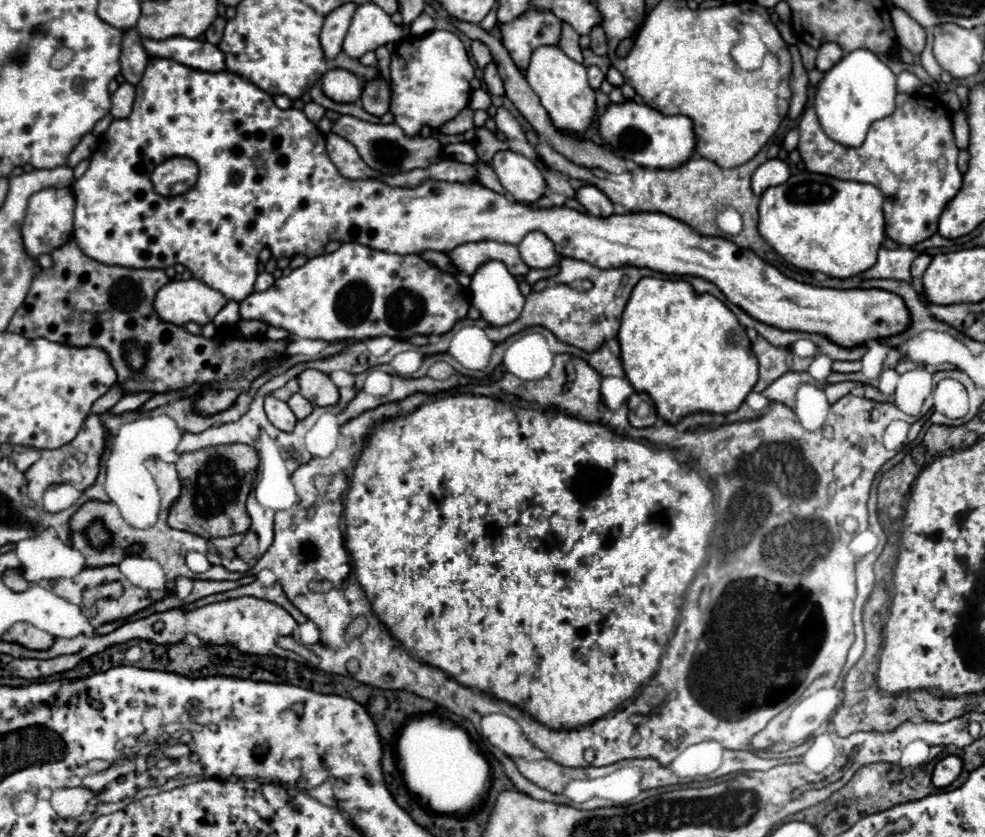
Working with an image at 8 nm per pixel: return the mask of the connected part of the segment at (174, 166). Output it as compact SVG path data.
M170 158L152 172L154 190L162 196L188 192L198 180L198 166L190 158Z

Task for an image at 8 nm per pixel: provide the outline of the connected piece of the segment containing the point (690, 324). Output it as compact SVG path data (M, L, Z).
M642 278L624 308L618 342L626 378L634 390L652 396L658 416L670 424L692 412L734 412L758 380L758 360L738 318L722 300L694 292L686 280Z

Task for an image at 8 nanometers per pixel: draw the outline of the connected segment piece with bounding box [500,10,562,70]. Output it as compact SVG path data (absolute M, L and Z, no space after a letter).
M528 10L510 24L500 24L502 44L520 70L528 68L534 48L544 44L558 44L562 22L552 12Z

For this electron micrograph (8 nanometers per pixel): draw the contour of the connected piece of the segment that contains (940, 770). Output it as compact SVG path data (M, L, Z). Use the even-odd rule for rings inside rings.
M946 756L942 758L932 774L932 782L936 788L946 788L950 782L954 782L958 778L958 774L962 772L962 758L960 756Z

